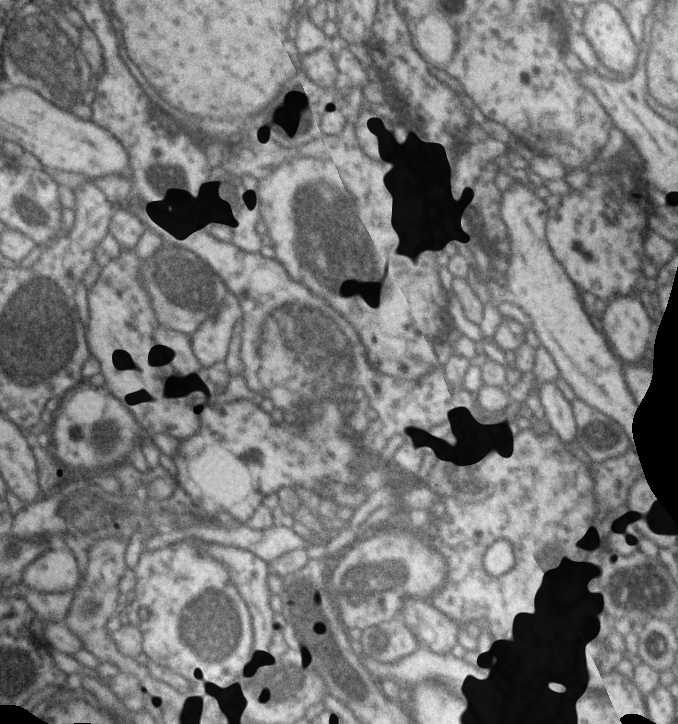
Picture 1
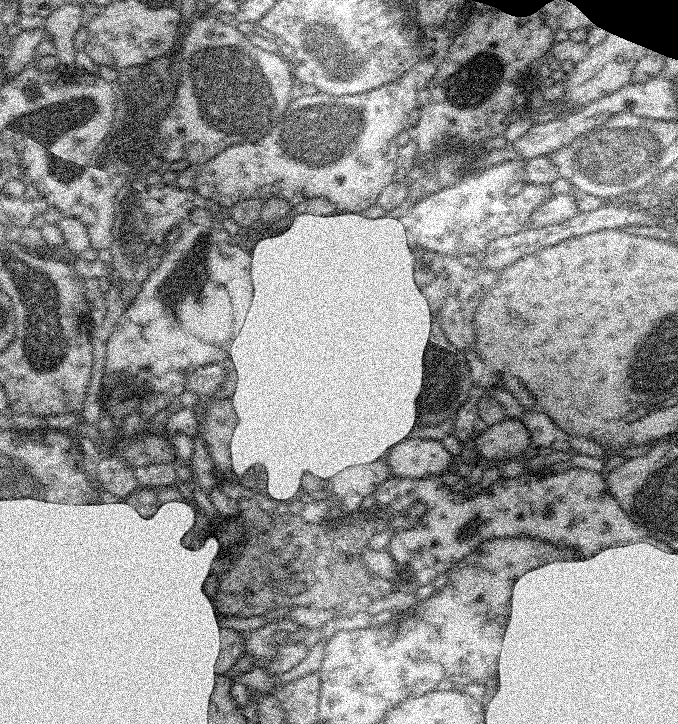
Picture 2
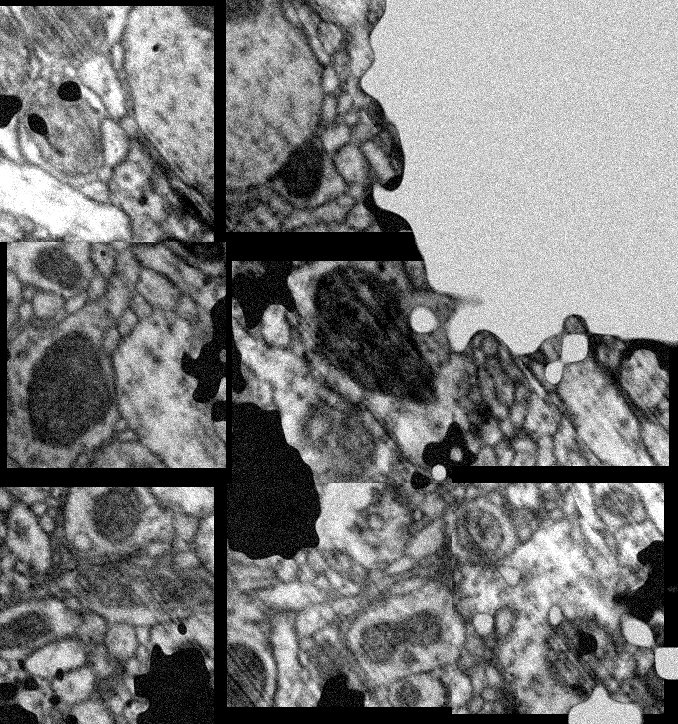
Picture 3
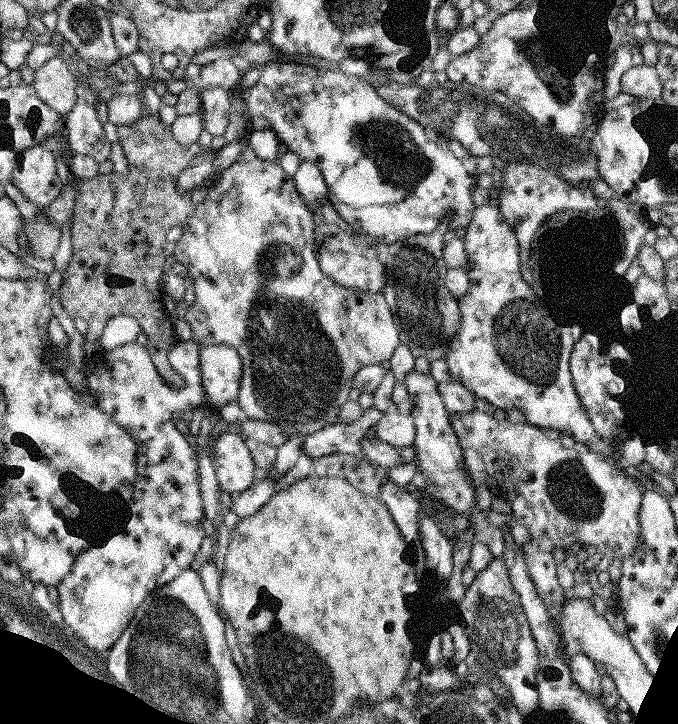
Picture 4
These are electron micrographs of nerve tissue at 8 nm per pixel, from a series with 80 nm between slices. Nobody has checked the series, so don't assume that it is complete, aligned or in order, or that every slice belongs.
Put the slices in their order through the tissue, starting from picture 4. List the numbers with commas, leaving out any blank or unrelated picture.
4, 2, 3, 1

